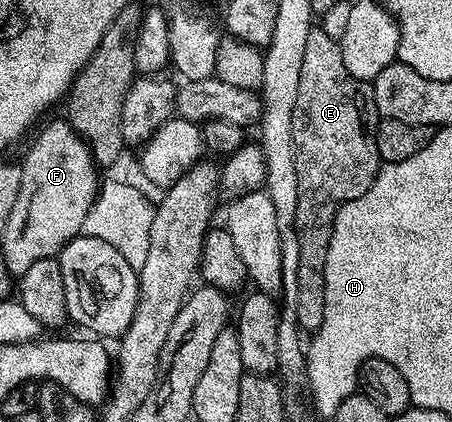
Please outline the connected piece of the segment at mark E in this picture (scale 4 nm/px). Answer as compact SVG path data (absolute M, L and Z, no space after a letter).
M320 28L308 32L304 47L304 64L300 68L300 88L296 88L296 104L292 108L292 140L296 140L296 228L300 240L300 269L297 277L296 320L303 331L313 332L324 324L324 268L328 264L328 244L332 240L334 217L346 202L356 200L372 188L382 157L376 148L379 124L374 87L361 82L344 68L342 43Z

